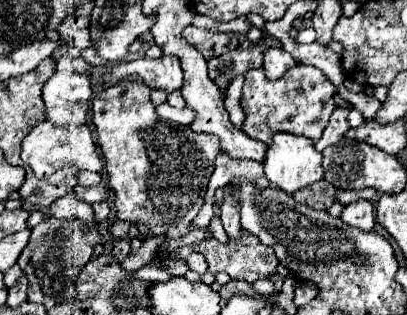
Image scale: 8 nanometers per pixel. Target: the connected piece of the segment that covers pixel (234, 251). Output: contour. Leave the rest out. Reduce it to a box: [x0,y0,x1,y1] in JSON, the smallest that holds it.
[201,232,279,282]

